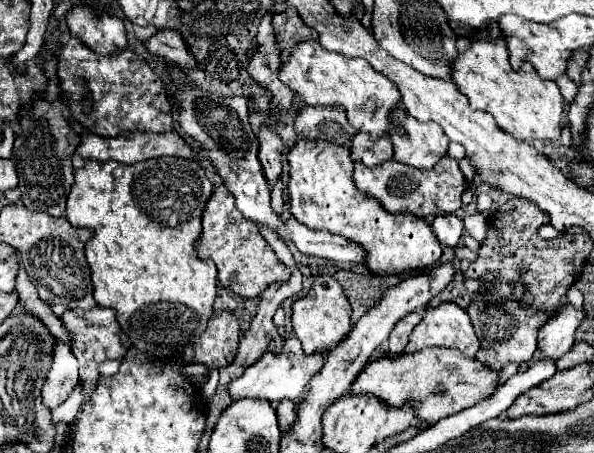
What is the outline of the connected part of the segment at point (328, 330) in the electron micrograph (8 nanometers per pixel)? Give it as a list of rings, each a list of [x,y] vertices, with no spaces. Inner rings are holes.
[[[318,276],[314,288],[300,300],[292,304],[292,330],[296,338],[302,342],[304,352],[314,354],[314,352],[326,352],[332,346],[336,346],[340,340],[346,338],[350,332],[350,302],[344,294],[344,288],[332,278],[332,276]]]

